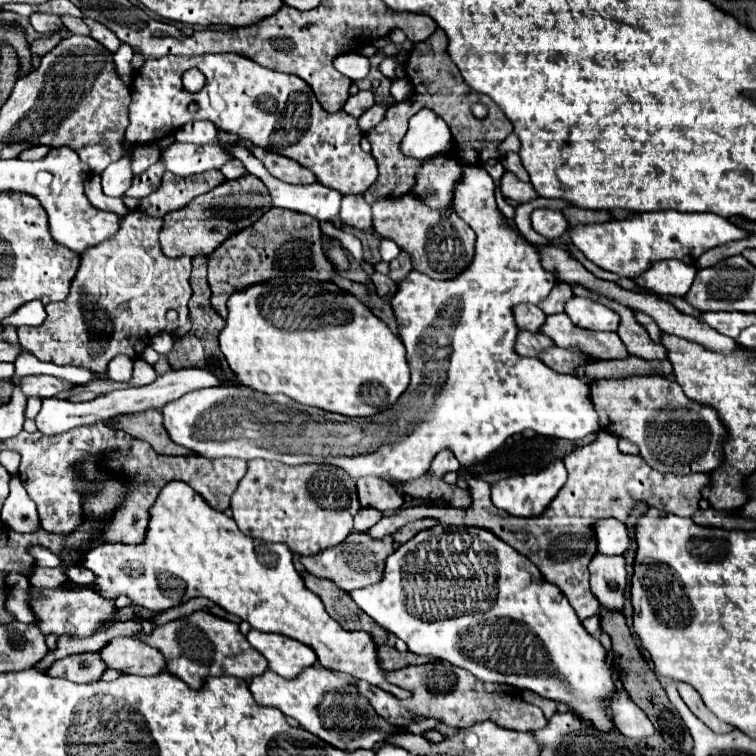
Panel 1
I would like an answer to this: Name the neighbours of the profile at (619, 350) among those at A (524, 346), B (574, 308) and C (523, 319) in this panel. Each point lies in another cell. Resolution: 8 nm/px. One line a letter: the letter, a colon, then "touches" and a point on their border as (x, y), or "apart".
A: touches (549, 337)
B: touches (586, 328)
C: touches (544, 323)

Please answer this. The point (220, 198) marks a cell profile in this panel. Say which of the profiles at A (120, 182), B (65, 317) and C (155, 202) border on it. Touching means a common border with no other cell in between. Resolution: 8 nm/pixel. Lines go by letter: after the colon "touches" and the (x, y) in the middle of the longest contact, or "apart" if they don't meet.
A: apart
B: touches (160, 245)
C: touches (194, 198)

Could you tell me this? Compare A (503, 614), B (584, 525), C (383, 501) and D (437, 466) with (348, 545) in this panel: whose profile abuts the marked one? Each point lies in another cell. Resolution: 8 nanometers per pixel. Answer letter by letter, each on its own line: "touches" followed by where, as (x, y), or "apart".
A: touches (382, 575)
B: touches (377, 538)
C: apart
D: apart

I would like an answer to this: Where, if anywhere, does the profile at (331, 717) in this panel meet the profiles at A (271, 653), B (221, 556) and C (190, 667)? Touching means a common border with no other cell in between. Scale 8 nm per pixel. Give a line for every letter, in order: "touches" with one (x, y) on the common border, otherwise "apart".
A: touches (290, 678)
B: touches (335, 671)
C: touches (257, 674)

